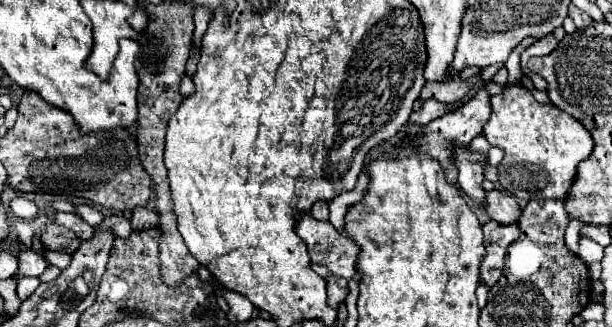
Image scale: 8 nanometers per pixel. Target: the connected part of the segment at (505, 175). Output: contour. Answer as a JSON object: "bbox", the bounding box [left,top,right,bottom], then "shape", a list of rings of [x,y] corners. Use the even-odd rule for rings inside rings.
{"bbox":[484,85,594,201],"shape":[[[512,85],[500,95],[492,95],[492,115],[484,127],[484,137],[490,145],[504,149],[504,159],[498,165],[498,181],[504,191],[528,201],[542,197],[560,199],[560,195],[566,195],[578,163],[594,149],[592,135],[582,123],[550,103],[538,103],[522,85]]]}

